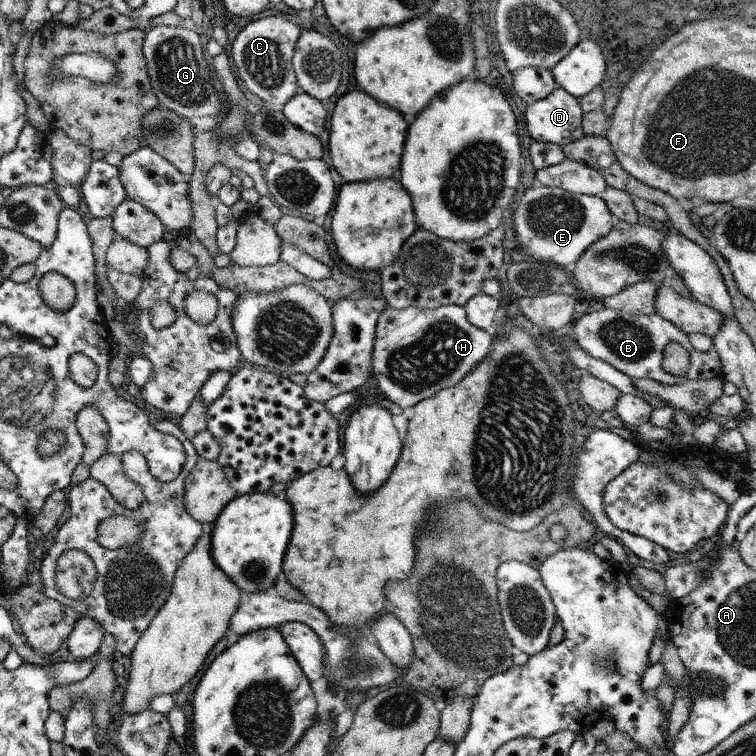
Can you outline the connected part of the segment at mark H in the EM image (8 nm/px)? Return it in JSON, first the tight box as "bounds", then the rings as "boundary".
{"bounds":[372,305,492,409],"boundary":[[[459,305],[403,310],[388,307],[377,321],[372,376],[380,390],[401,409],[413,408],[440,390],[459,384],[491,350],[492,336],[472,325]]]}

